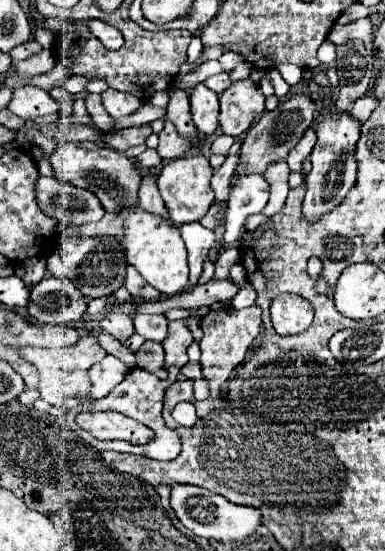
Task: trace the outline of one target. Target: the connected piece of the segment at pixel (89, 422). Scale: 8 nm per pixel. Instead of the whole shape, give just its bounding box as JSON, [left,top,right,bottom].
[77,411,153,445]

